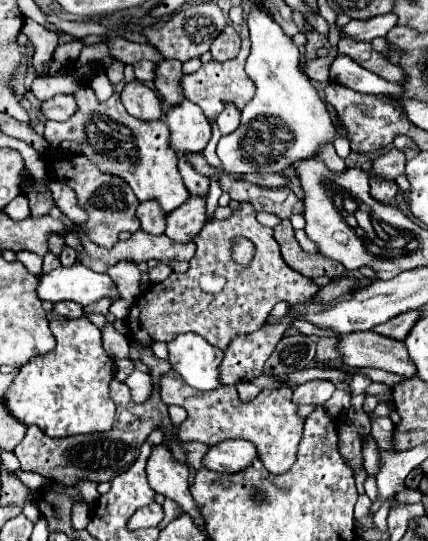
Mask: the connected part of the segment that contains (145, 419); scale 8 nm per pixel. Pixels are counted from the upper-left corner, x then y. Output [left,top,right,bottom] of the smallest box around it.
[16,379,180,485]

